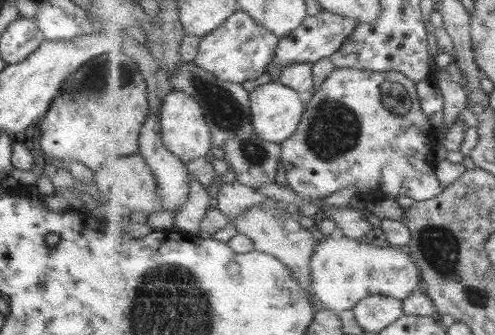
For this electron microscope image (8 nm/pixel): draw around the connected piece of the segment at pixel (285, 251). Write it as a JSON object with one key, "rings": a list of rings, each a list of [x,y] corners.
{"rings":[[[263,205],[263,207],[253,207],[253,209],[242,212],[239,217],[235,218],[233,224],[239,233],[245,234],[253,240],[257,250],[282,260],[283,264],[286,264],[294,272],[294,277],[302,284],[302,287],[306,288],[307,295],[309,297],[314,296],[310,268],[312,256],[318,247],[318,241],[311,236],[310,230],[299,224],[296,217],[284,207]]]}

